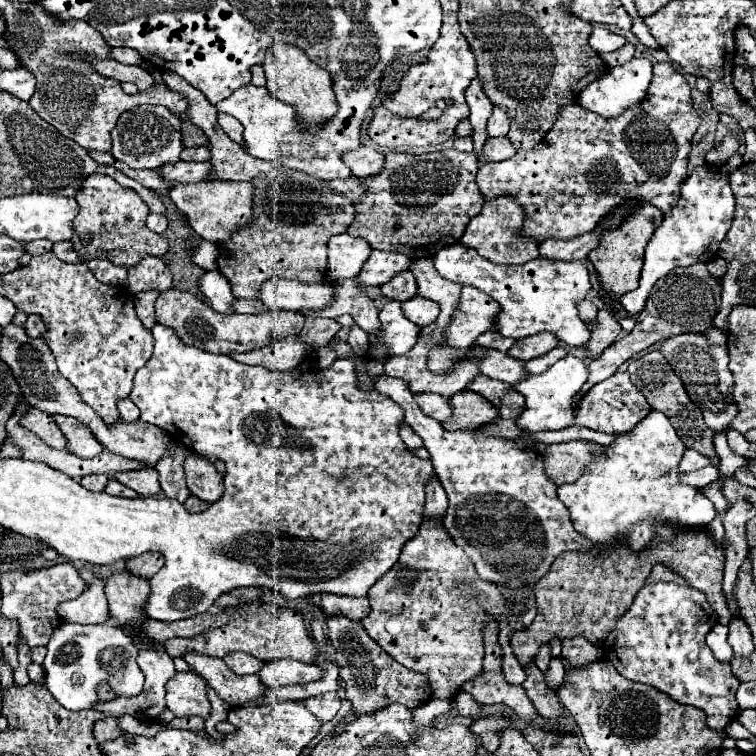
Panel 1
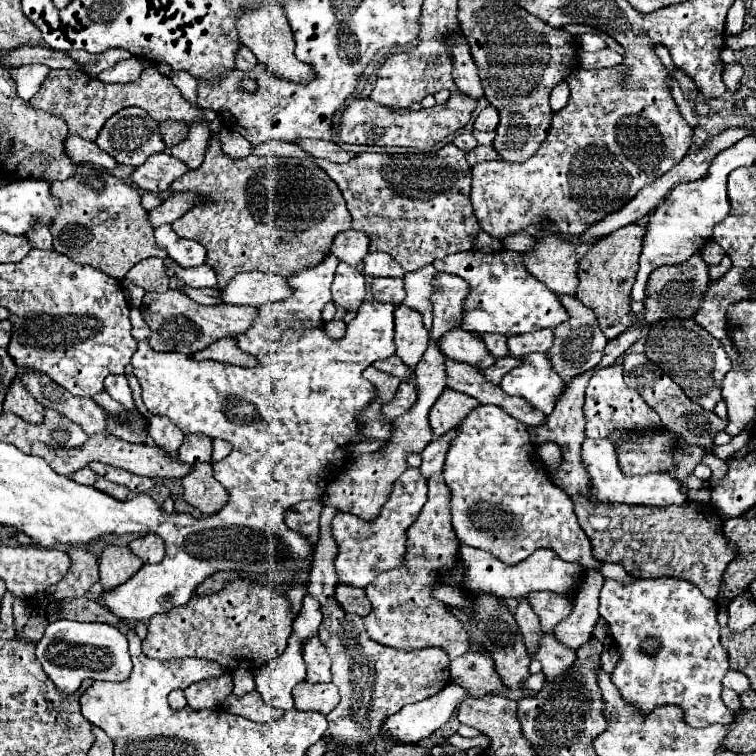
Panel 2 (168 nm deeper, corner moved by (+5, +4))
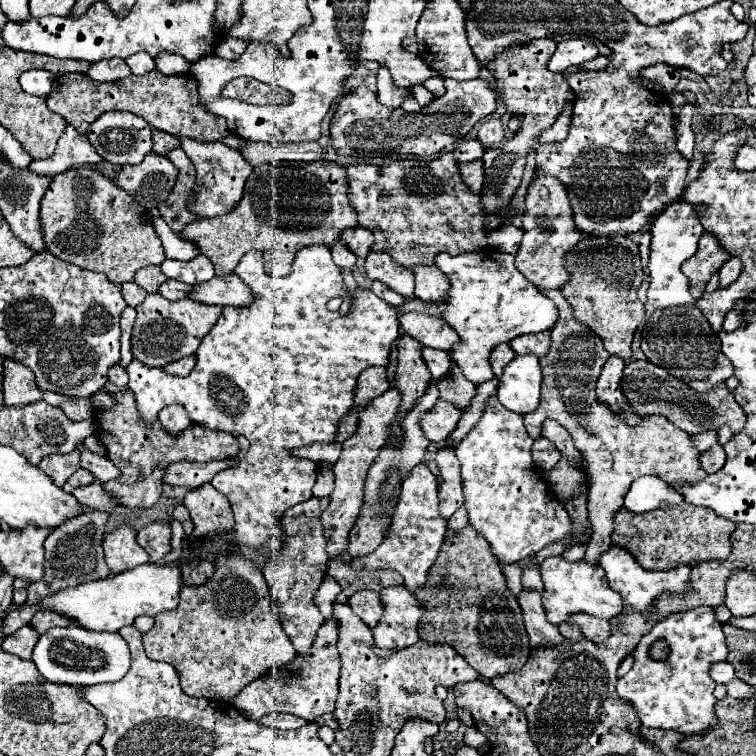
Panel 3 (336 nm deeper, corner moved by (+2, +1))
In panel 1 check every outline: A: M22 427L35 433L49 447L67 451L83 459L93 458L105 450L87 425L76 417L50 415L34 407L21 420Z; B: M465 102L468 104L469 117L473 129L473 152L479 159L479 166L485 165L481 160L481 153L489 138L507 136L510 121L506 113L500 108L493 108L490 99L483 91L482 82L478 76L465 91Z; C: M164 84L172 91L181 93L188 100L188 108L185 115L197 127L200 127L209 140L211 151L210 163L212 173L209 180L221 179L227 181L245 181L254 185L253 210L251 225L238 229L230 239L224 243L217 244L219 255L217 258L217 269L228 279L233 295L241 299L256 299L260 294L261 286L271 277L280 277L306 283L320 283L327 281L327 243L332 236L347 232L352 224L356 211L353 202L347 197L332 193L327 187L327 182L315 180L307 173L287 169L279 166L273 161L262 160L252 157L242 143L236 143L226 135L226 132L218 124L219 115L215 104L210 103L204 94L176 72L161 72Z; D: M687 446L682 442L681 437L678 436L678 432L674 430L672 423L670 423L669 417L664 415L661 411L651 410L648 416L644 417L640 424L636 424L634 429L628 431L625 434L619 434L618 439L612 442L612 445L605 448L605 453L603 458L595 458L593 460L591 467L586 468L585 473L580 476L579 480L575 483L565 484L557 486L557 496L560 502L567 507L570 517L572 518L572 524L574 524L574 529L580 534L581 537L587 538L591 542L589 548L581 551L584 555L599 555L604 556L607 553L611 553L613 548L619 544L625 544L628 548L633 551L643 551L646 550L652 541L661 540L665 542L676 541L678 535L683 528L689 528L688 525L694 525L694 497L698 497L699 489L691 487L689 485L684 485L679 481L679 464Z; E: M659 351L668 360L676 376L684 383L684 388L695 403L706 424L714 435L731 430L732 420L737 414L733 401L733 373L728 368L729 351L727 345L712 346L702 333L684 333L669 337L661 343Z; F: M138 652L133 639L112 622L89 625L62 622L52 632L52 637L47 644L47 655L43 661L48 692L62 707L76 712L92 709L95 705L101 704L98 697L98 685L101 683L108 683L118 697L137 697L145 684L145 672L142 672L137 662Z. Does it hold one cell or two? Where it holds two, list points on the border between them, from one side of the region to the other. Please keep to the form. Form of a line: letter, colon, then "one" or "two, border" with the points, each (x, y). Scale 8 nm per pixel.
A: two, border (53, 416), (53, 421), (65, 438), (68, 451)
B: two, border (493, 108), (486, 119), (486, 130), (489, 137)
C: one
D: one
E: one
F: one

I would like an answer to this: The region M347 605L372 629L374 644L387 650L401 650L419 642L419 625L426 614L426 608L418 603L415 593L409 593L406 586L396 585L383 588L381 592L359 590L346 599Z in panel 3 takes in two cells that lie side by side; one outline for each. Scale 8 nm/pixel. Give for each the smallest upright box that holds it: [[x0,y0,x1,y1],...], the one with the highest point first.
[[372,585,426,650],[346,590,383,628]]

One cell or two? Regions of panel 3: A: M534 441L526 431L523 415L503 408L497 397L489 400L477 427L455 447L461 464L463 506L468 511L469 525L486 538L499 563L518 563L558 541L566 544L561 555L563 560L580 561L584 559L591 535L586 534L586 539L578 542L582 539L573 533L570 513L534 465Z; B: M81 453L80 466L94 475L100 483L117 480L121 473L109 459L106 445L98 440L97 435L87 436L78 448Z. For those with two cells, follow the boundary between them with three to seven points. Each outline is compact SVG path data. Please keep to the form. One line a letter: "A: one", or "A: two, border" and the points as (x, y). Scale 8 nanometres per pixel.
A: one
B: two, border (83, 444), (86, 449), (108, 457)

